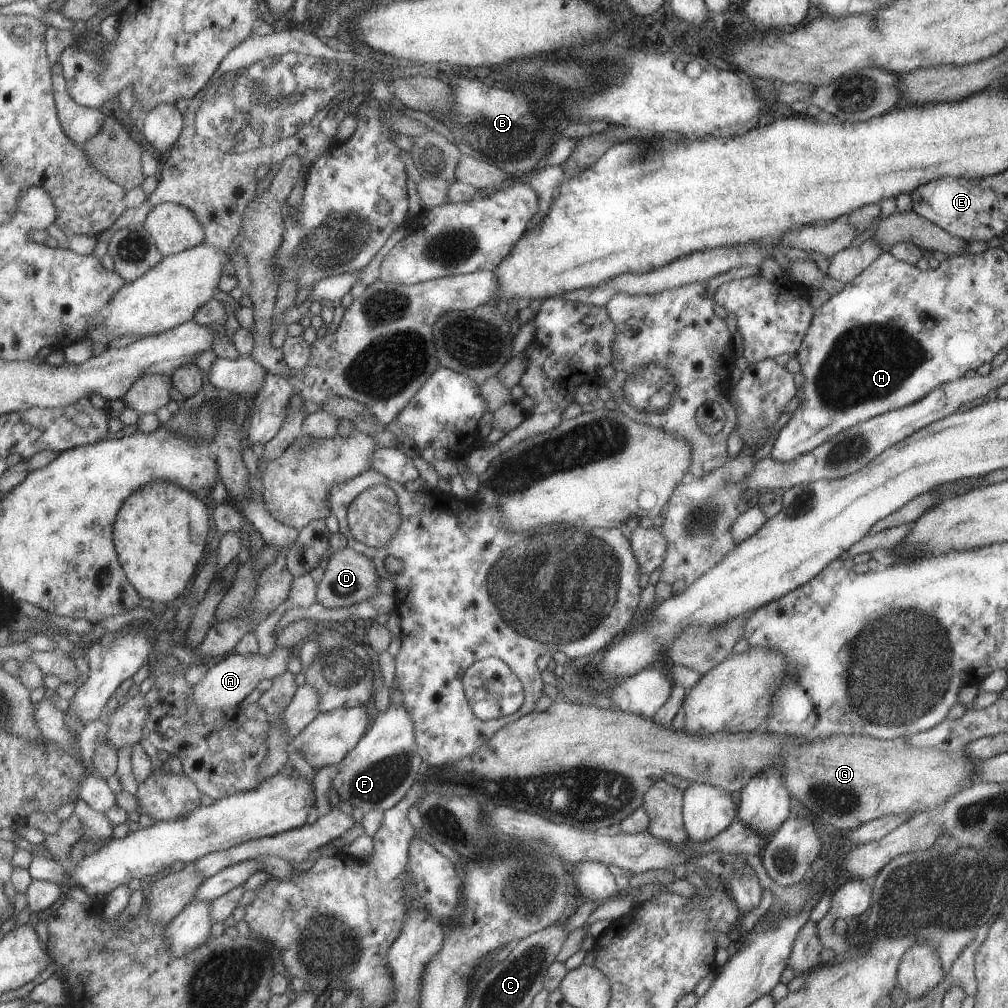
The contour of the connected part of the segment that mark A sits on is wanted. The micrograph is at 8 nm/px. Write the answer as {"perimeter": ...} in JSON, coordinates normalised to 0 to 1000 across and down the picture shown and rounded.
{"perimeter":[[[272,642],[266,651],[253,648],[250,650],[236,650],[227,648],[211,662],[206,663],[201,673],[190,680],[190,695],[196,702],[225,703],[239,698],[240,694],[259,677],[261,673],[270,674],[285,666],[287,651],[295,650],[294,644],[289,642]]]}

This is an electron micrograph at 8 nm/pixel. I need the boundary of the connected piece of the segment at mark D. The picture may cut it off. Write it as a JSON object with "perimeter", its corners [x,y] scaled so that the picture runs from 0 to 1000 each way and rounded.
{"perimeter":[[[343,542],[334,547],[325,544],[321,554],[323,563],[318,576],[313,579],[313,598],[316,598],[322,603],[342,603],[342,601],[354,599],[354,597],[376,588],[372,584],[375,574],[372,563],[359,550]]]}

